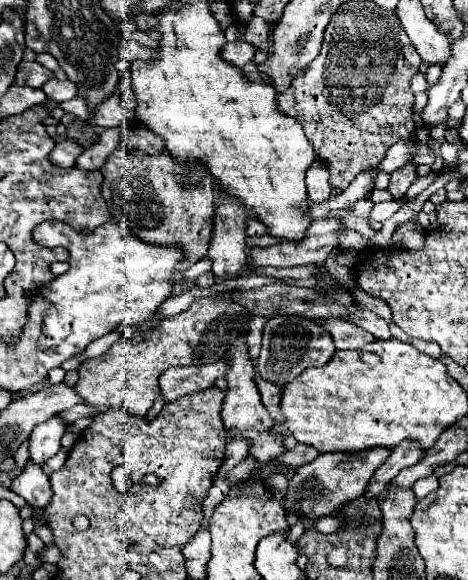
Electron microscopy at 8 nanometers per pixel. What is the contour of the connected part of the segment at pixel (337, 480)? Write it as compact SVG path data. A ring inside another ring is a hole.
M371 448L371 450L361 450L361 452L325 452L325 454L319 454L313 462L303 464L293 472L283 506L293 510L295 514L303 512L311 518L331 516L343 504L347 504L349 500L355 500L357 496L361 496L365 492L371 476L387 460L389 454L391 454L391 450L387 450L387 448Z

